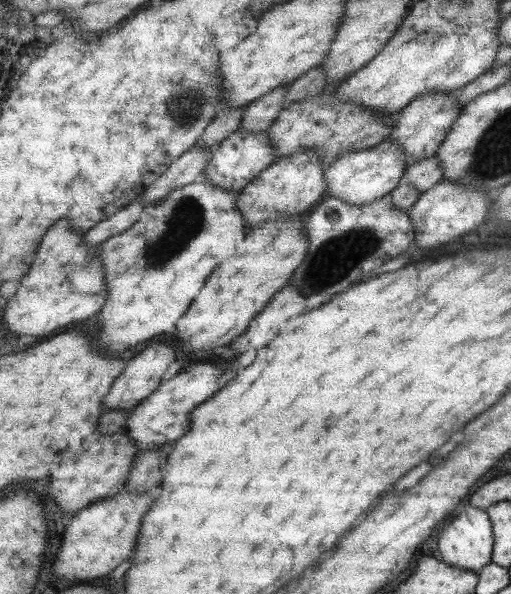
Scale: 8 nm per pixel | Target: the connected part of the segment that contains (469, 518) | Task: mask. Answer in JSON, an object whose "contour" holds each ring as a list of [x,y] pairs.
{"contour":[[[465,504],[459,517],[453,519],[451,524],[439,533],[437,549],[441,553],[443,562],[459,569],[475,571],[479,575],[485,565],[492,563],[492,555],[495,550],[495,531],[492,529],[488,511],[479,506]]]}

